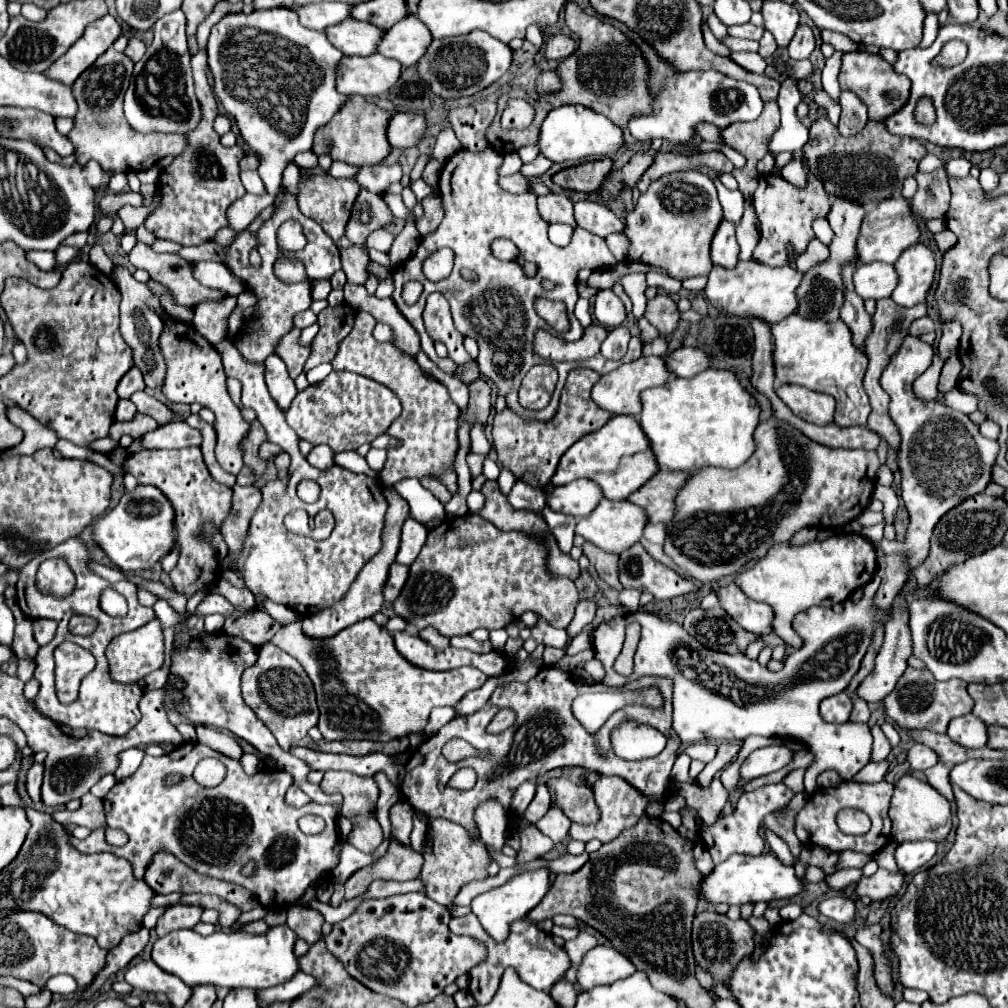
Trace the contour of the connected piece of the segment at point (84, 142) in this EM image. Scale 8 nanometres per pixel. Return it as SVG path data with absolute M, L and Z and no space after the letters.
M108 48L90 68L86 68L76 82L72 84L72 92L78 102L78 114L74 116L74 128L68 138L74 144L76 162L80 166L96 160L106 172L140 172L154 166L164 156L176 156L184 150L186 140L180 134L162 134L162 132L136 132L128 128L128 120L124 120L124 90L128 88L128 80L132 76L132 60L114 48Z

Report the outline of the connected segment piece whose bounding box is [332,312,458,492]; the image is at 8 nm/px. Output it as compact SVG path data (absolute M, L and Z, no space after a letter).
M360 312L356 316L352 332L340 342L340 348L332 360L334 370L350 370L372 378L386 388L390 388L402 404L402 414L390 424L386 430L388 436L398 438L400 444L396 448L388 448L388 458L384 470L380 472L382 482L386 486L394 486L406 478L420 478L428 474L436 474L448 486L450 492L456 492L456 472L452 472L452 458L456 454L456 422L458 422L458 406L452 402L446 386L430 380L422 374L422 368L410 356L404 356L392 344L376 342L372 336L376 320L368 312Z

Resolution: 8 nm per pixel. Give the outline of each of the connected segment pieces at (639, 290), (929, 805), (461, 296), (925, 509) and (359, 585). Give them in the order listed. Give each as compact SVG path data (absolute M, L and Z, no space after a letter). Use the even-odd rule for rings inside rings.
M628 274L620 278L619 283L624 287L626 294L632 300L632 313L636 319L644 317L648 299L645 296L647 284L644 282L644 274Z
M902 776L894 786L894 796L890 802L888 816L892 820L892 836L898 842L904 840L932 840L942 842L952 830L952 814L950 802L928 782L918 780L914 776Z
M488 146L484 152L460 150L444 164L438 184L440 184L440 196L442 196L442 204L446 208L446 216L432 234L420 238L420 244L418 244L414 256L396 268L392 300L394 300L394 304L398 304L404 318L418 330L418 334L422 338L422 352L426 352L428 358L436 362L436 352L434 352L432 340L424 330L422 310L424 310L428 294L432 294L432 292L444 294L444 298L450 302L456 330L463 336L472 336L480 346L480 356L476 358L480 372L498 386L500 396L506 396L508 408L512 408L516 414L524 416L526 410L518 402L520 382L534 364L542 362L542 358L536 358L532 352L534 330L544 328L554 334L554 328L536 314L534 300L538 298L538 294L566 294L570 330L560 334L560 338L578 340L582 336L582 326L572 314L574 304L578 300L578 290L576 290L578 270L585 268L595 271L598 268L599 270L607 268L607 266L609 269L615 267L618 260L610 252L604 238L590 234L578 226L568 246L563 248L554 246L548 240L549 223L542 220L542 216L538 214L536 196L534 194L516 196L516 194L502 190L496 184L496 180L498 180L496 172L503 159L502 152L496 152L494 148ZM496 238L508 238L514 244L518 244L520 256L538 264L536 276L528 278L524 274L522 266L518 266L518 262L502 262L502 260L494 258L490 244ZM438 248L452 248L454 270L446 280L434 284L424 278L422 260ZM462 268L474 270L480 280L466 282L460 276ZM544 278L556 282L558 288L554 292L544 292L540 286L540 280L544 280ZM408 280L418 280L424 284L424 292L414 306L406 306L400 296L402 286Z
M906 336L904 344L900 346L900 352L896 352L896 356L890 358L888 368L884 368L884 372L880 376L880 386L890 396L890 410L888 412L890 412L894 424L900 428L900 436L902 436L902 446L900 446L900 452L898 452L898 466L900 466L901 474L901 495L908 512L909 523L903 540L890 541L884 538L876 544L876 550L882 550L884 554L908 552L910 570L916 568L916 564L920 564L926 558L928 546L930 546L930 534L932 534L932 528L936 526L936 522L950 508L958 506L962 500L982 492L988 486L990 470L992 470L996 454L1000 450L996 440L986 440L984 436L980 436L978 426L972 424L966 414L960 414L960 412L946 408L942 395L936 400L932 400L931 403L916 400L916 396L912 394L912 382L932 364L932 358L934 358L934 350L932 350L930 344L924 344L914 336Z
M384 488L384 498L388 502L388 512L386 512L386 520L384 520L384 544L380 548L380 552L362 568L362 572L358 574L356 582L352 584L352 588L348 590L348 594L344 596L344 600L336 602L334 606L320 610L318 614L306 616L302 620L302 632L308 634L308 638L312 640L324 640L324 638L332 638L336 636L340 630L348 628L350 624L362 620L362 618L370 618L376 612L380 612L382 608L382 586L388 578L388 568L396 558L398 552L398 540L400 540L400 528L404 524L404 520L408 518L408 502L394 490L394 488Z

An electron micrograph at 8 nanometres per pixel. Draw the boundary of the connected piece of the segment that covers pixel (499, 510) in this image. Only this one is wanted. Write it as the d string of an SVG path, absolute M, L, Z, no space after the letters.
M486 482L482 486L482 494L486 496L486 504L480 510L480 516L496 524L500 530L522 530L530 534L546 530L546 522L540 516L526 510L514 510L506 496L498 490L498 482Z

